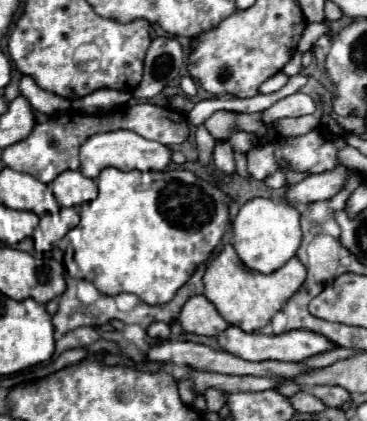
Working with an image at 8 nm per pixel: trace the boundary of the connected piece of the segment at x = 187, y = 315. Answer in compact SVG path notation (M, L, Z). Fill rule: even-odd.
M204 295L190 297L182 307L178 321L186 333L208 335L208 337L218 337L222 331L230 327L230 323L224 321L224 317Z

